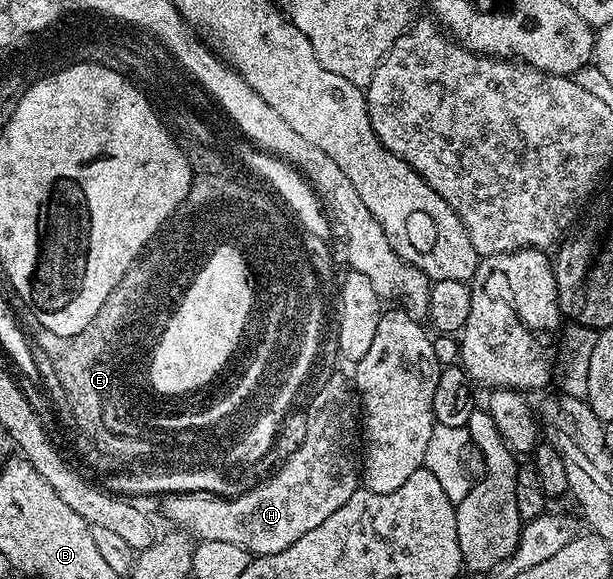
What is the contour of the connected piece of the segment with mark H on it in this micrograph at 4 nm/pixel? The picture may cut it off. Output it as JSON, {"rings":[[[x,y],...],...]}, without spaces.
{"rings":[[[331,375],[319,388],[315,391],[315,396],[311,399],[311,404],[307,407],[307,424],[303,427],[303,440],[295,447],[295,452],[284,461],[279,467],[276,475],[268,477],[264,483],[259,483],[256,487],[248,489],[244,495],[235,495],[232,499],[222,499],[222,494],[212,493],[209,491],[196,491],[192,489],[184,490],[183,495],[175,495],[167,503],[167,515],[176,523],[176,528],[182,529],[184,532],[190,533],[199,539],[208,539],[209,541],[229,541],[233,545],[241,545],[241,549],[245,549],[252,557],[256,555],[272,555],[273,553],[281,553],[281,549],[289,549],[289,545],[293,545],[293,541],[297,541],[301,537],[305,537],[305,533],[309,533],[309,529],[317,529],[317,525],[321,525],[321,521],[325,521],[325,517],[330,517],[333,513],[337,513],[337,509],[341,509],[341,505],[345,505],[345,501],[349,501],[349,497],[353,497],[355,491],[361,487],[361,455],[357,450],[357,415],[351,412],[351,403],[353,407],[353,391],[349,386],[349,379],[343,375]]]}

